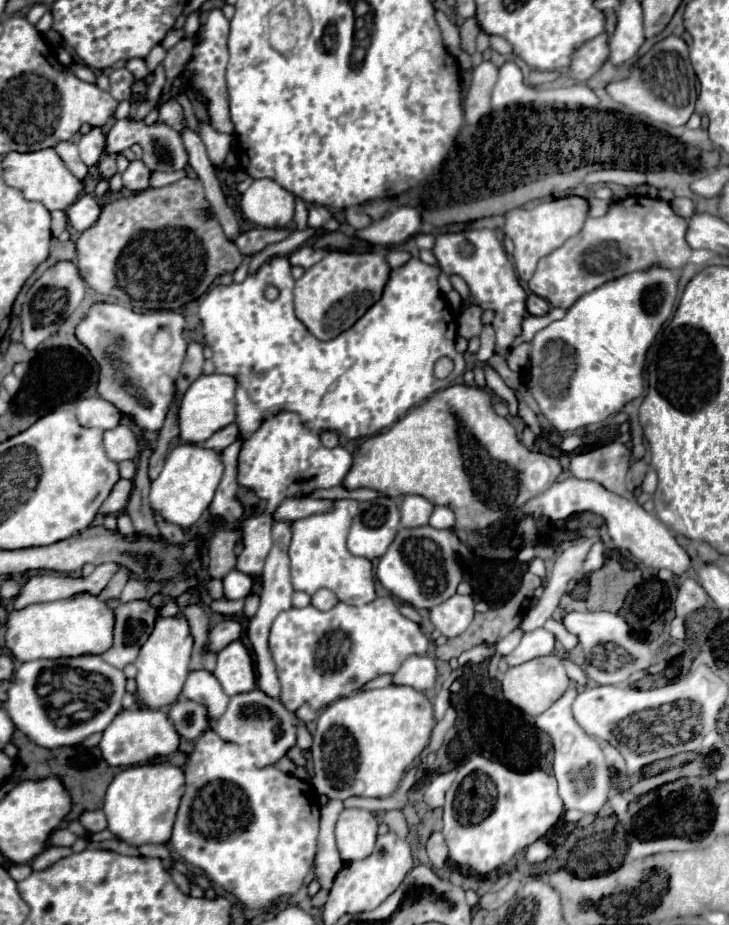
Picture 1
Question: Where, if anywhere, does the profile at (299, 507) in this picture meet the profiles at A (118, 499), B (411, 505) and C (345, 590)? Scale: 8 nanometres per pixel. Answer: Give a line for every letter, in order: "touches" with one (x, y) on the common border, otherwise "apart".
A: apart
B: apart
C: touches (317, 513)

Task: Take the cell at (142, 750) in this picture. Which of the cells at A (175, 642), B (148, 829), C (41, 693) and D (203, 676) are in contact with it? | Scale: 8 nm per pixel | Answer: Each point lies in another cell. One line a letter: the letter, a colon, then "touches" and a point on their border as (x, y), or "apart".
A: touches (152, 708)
B: touches (136, 764)
C: touches (112, 720)
D: apart

